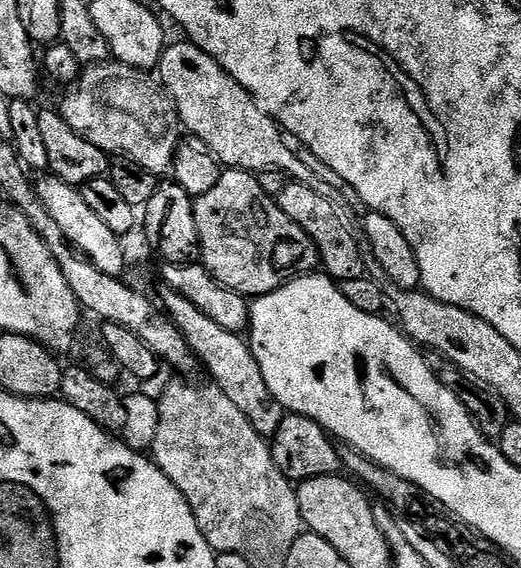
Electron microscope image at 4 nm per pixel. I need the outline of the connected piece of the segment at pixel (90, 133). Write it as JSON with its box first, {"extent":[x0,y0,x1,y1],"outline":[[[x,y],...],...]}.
{"extent":[61,61,181,176],"outline":[[[118,61],[96,63],[88,66],[78,76],[79,91],[71,91],[63,99],[61,114],[63,120],[73,128],[85,141],[93,141],[97,149],[106,151],[111,157],[126,157],[137,161],[154,175],[166,176],[172,170],[175,162],[175,149],[181,138],[179,114],[175,111],[175,102],[161,86],[160,80],[154,74],[138,71]]]}

